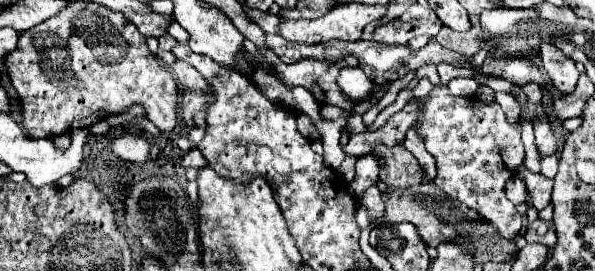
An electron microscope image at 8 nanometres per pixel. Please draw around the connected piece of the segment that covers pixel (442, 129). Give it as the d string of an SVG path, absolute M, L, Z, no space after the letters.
M538 83L522 85L528 97L526 109L522 109L516 125L508 125L504 111L498 103L486 105L478 97L450 97L444 85L434 87L424 103L424 111L418 117L418 133L426 143L426 151L436 159L436 185L458 199L466 207L474 209L486 223L498 229L506 239L514 239L522 229L520 213L514 203L504 197L504 185L514 175L516 167L524 161L524 147L520 141L520 121L534 119L534 103L542 101L542 87Z

